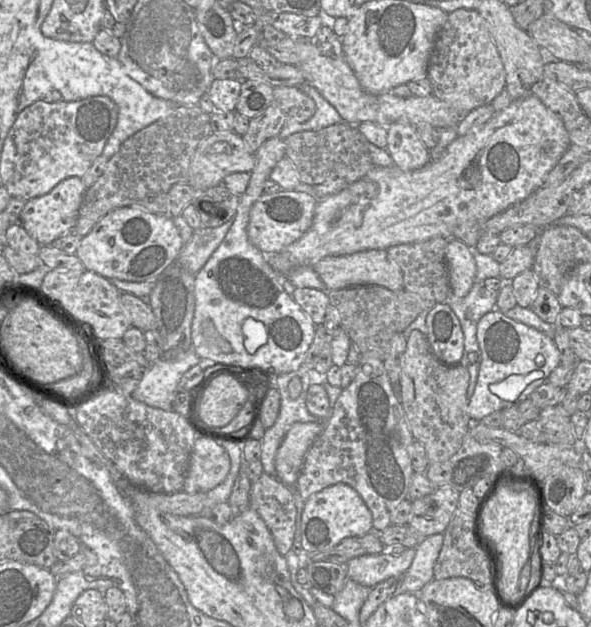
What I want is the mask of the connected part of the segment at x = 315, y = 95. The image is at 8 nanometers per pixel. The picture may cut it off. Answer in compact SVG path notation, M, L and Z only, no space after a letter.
M303 83L298 88L315 103L315 112L312 117L302 123L291 123L282 128L277 137L285 139L286 137L311 130L320 130L322 128L343 122L338 111L319 93L317 89L308 83Z

